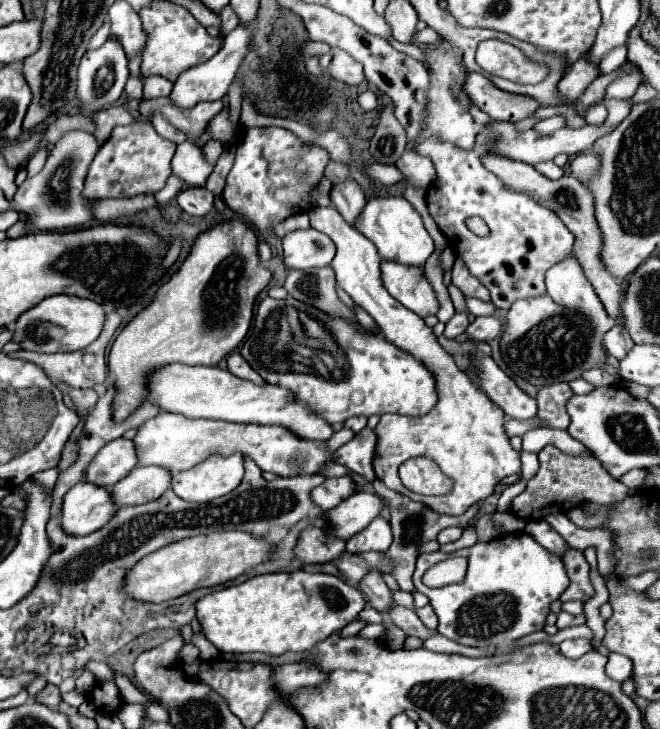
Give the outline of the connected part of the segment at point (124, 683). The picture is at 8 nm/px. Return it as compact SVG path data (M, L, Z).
M117 674L117 676L115 676L115 684L117 684L119 692L121 692L121 698L123 698L127 704L143 704L143 706L149 706L149 704L151 704L149 698L147 698L137 686L133 686L125 676Z

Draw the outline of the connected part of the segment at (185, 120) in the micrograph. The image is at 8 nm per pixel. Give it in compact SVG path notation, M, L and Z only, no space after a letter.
M153 98L153 100L141 100L139 104L139 114L143 118L149 118L151 114L159 112L163 118L167 118L175 128L183 130L189 140L197 138L207 122L223 110L223 100L213 100L213 102L201 102L191 110L181 110L171 104L169 98Z

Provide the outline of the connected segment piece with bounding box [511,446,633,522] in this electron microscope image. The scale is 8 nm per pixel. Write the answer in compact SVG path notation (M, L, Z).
M545 446L539 452L539 472L527 482L527 488L511 500L511 514L523 520L545 520L549 514L569 512L587 502L595 502L601 506L617 504L617 500L625 500L631 496L631 488L611 478L609 472L601 466L595 456L567 456L555 446Z

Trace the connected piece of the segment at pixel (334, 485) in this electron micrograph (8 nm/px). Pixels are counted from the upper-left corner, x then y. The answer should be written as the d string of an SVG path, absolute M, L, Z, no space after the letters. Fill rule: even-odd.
M347 476L327 478L319 488L313 488L311 500L315 502L315 506L321 508L321 512L327 512L327 510L335 508L335 504L339 504L347 496L351 496L353 492L355 492L355 488L353 488L351 478L347 478Z

